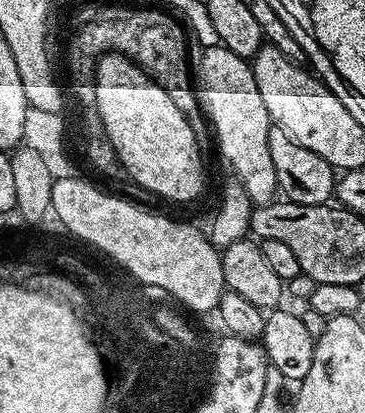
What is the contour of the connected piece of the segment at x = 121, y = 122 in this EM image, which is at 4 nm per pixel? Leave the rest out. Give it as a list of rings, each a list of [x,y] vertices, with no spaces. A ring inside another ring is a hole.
[[[108,52],[100,58],[99,63],[95,65],[95,109],[98,118],[103,121],[103,130],[109,136],[109,140],[113,144],[113,148],[119,157],[119,163],[123,165],[123,173],[129,179],[132,178],[137,185],[143,190],[148,190],[151,194],[160,194],[163,198],[168,198],[171,202],[191,202],[203,190],[203,158],[204,155],[199,149],[193,128],[189,128],[189,120],[184,116],[183,110],[177,108],[177,104],[173,104],[173,100],[169,96],[169,92],[165,92],[165,88],[161,88],[154,80],[152,80],[146,72],[142,70],[132,59],[125,54],[118,52]]]

